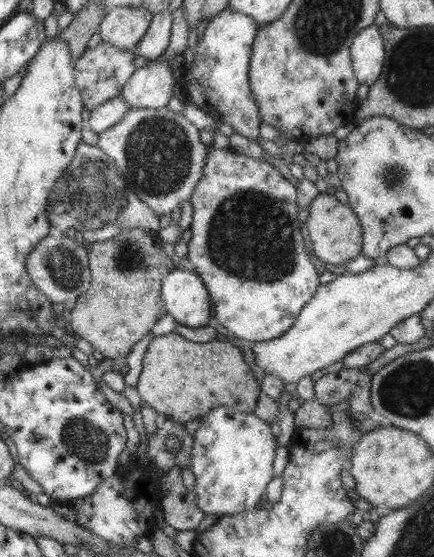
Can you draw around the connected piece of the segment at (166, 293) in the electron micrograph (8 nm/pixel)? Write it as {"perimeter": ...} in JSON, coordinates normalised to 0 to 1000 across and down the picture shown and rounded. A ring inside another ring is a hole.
{"perimeter":[[[403,481],[371,504],[371,537],[385,562],[429,587],[479,585],[491,558],[475,512],[445,487]]]}

